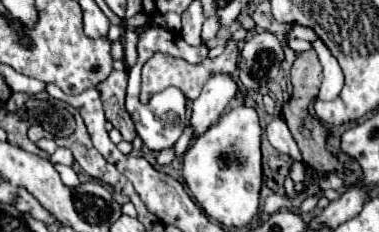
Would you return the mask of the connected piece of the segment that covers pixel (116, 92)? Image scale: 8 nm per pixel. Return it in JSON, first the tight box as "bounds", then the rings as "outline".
{"bounds":[96,71,136,141],"outline":[[[112,71],[110,77],[102,81],[102,85],[98,85],[96,89],[104,103],[106,119],[122,133],[124,141],[132,141],[136,137],[136,129],[134,129],[134,123],[130,121],[130,115],[124,109],[126,83],[128,83],[126,71]]]}

